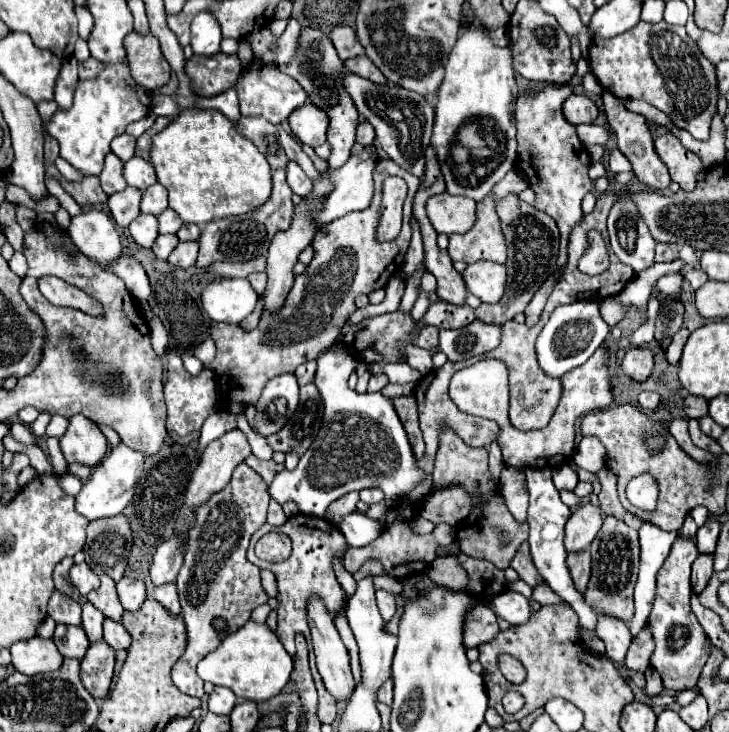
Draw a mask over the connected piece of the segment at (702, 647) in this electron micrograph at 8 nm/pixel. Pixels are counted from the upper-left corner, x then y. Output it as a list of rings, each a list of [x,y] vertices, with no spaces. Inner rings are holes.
[[[678,537],[672,545],[672,551],[658,571],[658,587],[656,587],[656,599],[652,613],[648,617],[648,625],[652,627],[652,635],[656,641],[656,649],[652,653],[650,665],[660,671],[660,677],[664,681],[664,687],[670,691],[684,691],[694,689],[696,681],[700,677],[700,671],[708,659],[708,641],[704,635],[704,629],[700,627],[696,615],[690,609],[690,569],[694,559],[698,557],[698,549],[694,541]]]

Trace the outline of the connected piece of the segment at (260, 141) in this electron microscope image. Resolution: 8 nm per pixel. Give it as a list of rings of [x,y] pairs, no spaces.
[[[242,117],[236,125],[238,133],[244,135],[246,139],[250,139],[268,159],[272,171],[286,167],[288,165],[288,157],[284,153],[284,149],[280,147],[280,135],[278,135],[278,127],[268,123],[266,119],[248,119]]]

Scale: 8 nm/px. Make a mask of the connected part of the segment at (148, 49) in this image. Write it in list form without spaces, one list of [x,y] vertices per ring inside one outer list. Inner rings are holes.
[[[132,31],[124,39],[124,47],[128,53],[132,79],[140,87],[144,87],[152,93],[170,81],[170,65],[162,55],[156,37],[136,35]]]

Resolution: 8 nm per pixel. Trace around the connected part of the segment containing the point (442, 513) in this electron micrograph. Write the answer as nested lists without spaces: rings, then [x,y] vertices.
[[[434,487],[425,499],[419,515],[432,523],[448,523],[456,527],[474,509],[474,497],[460,487]]]

